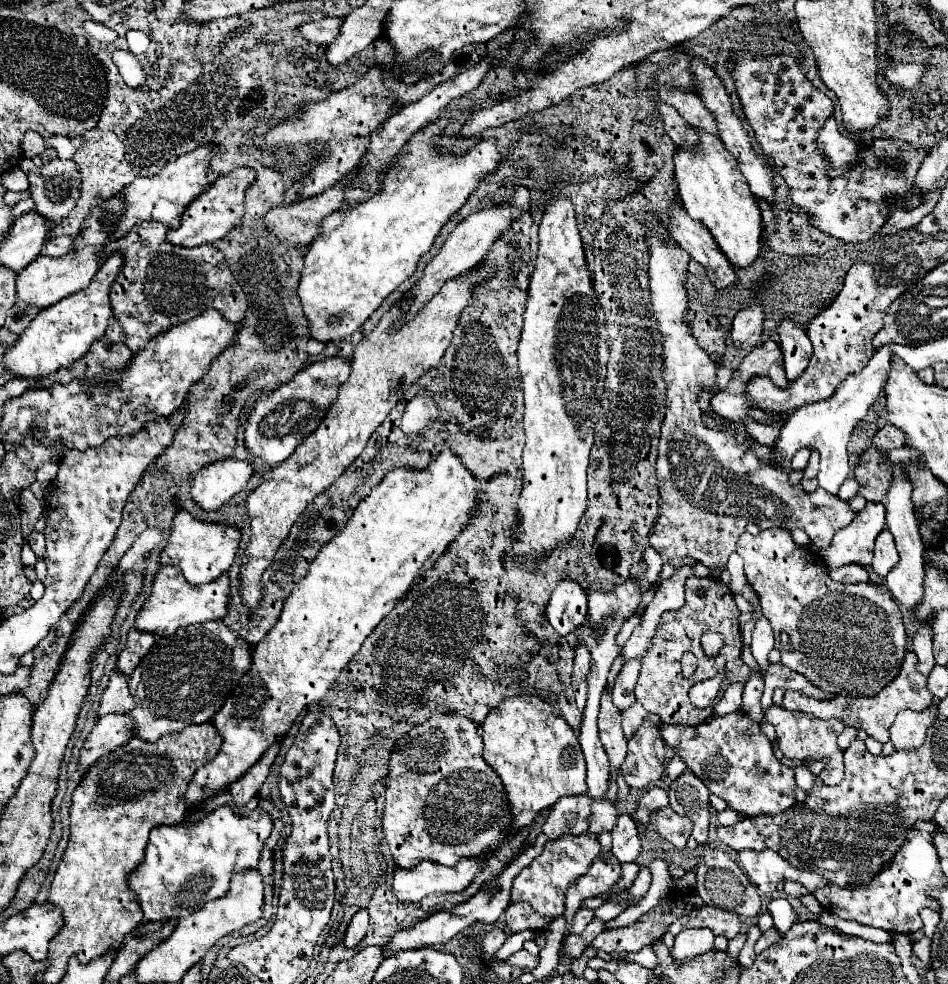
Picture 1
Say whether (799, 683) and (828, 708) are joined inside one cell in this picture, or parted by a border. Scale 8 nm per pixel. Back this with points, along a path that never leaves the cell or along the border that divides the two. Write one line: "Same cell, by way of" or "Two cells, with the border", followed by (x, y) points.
Two cells, with the border (785, 692), (790, 690), (798, 691), (799, 693), (803, 693), (803, 695), (808, 695), (809, 697), (814, 697), (815, 699), (834, 699), (834, 696)

